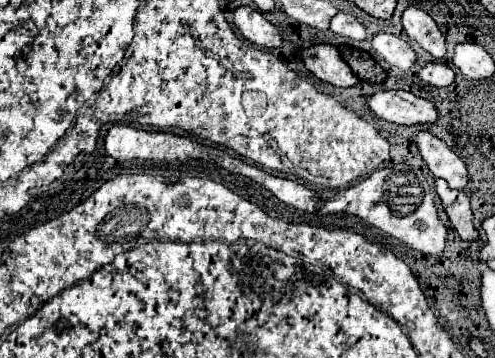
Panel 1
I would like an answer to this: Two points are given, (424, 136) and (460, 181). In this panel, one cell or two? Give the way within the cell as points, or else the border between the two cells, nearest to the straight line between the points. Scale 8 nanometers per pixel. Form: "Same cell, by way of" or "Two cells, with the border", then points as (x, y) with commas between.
Same cell, by way of (431, 154), (443, 162)

